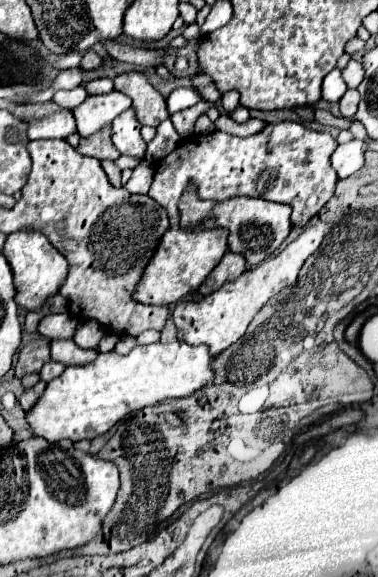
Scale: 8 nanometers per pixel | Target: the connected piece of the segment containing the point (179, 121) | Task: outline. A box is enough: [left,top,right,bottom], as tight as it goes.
[171,100,213,138]

